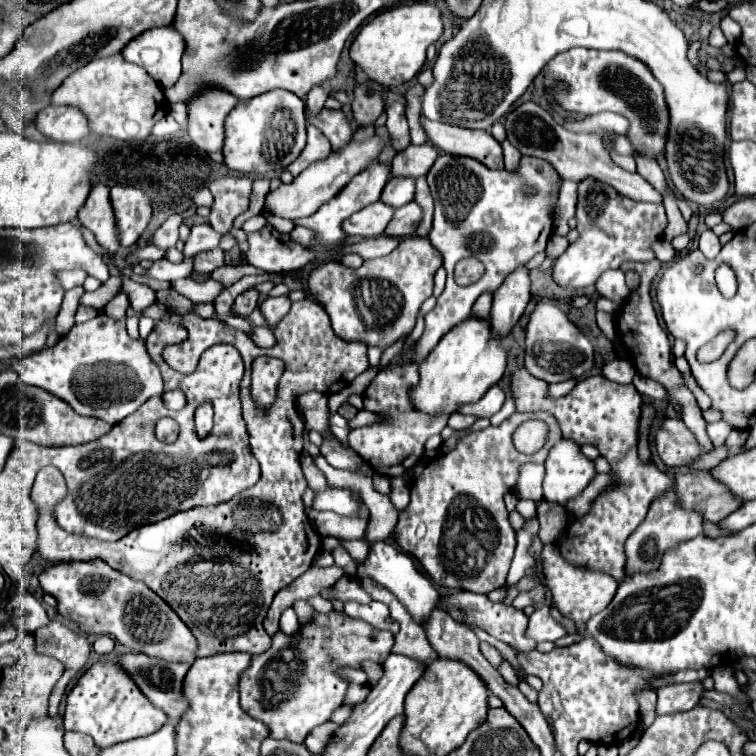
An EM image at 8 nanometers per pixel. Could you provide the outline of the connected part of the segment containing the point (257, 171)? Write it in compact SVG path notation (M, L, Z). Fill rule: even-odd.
M270 90L252 100L240 100L224 122L224 164L230 170L252 176L284 172L306 146L304 102L288 90Z

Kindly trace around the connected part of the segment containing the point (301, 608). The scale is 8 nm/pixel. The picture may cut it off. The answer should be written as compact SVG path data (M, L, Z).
M296 602L294 604L294 610L298 614L300 624L310 624L310 620L314 618L314 608L308 602Z

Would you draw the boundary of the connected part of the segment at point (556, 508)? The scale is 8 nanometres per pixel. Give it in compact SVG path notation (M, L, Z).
M542 498L540 506L538 506L538 522L540 522L538 538L544 544L552 544L566 528L568 512L564 508L560 508L560 504L550 504L548 500Z

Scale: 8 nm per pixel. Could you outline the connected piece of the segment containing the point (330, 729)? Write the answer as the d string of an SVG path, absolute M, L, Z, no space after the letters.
M326 722L326 724L316 726L316 728L306 736L306 740L304 740L306 748L308 748L312 754L320 754L320 752L326 748L326 742L328 742L328 738L334 734L334 730L336 730L336 724L332 724L332 722Z

